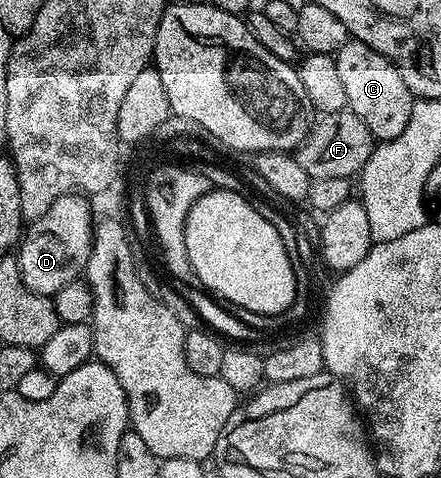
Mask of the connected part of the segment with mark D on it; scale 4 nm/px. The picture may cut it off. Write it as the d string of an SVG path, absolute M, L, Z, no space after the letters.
M69 193L52 203L42 218L32 221L17 252L20 276L24 285L40 296L52 297L67 286L68 282L78 279L85 269L90 248L93 245L93 217L91 208L84 195Z

